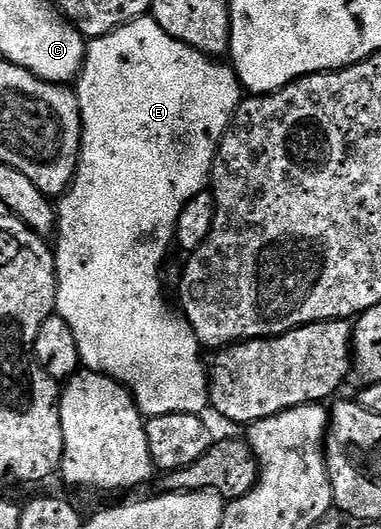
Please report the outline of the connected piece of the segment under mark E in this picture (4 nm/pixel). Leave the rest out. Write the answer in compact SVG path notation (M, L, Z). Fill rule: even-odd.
M151 16L135 18L117 26L105 38L94 38L87 43L84 51L84 66L74 82L78 108L80 109L80 145L76 159L76 174L68 191L59 199L55 207L56 229L54 231L54 253L56 255L56 309L55 313L74 332L74 340L78 344L81 363L97 374L104 374L115 382L120 382L136 399L136 407L140 413L153 418L167 414L199 414L205 413L210 406L208 397L208 371L206 358L203 358L202 347L198 336L194 336L194 328L164 299L164 290L160 287L160 269L164 266L164 257L168 254L168 245L173 245L176 237L178 216L182 216L182 208L194 200L194 196L205 193L209 189L212 176L212 161L220 147L220 141L228 131L232 117L242 101L242 87L236 78L236 71L231 65L219 66L200 50L190 48L178 40L174 40L160 27Z

